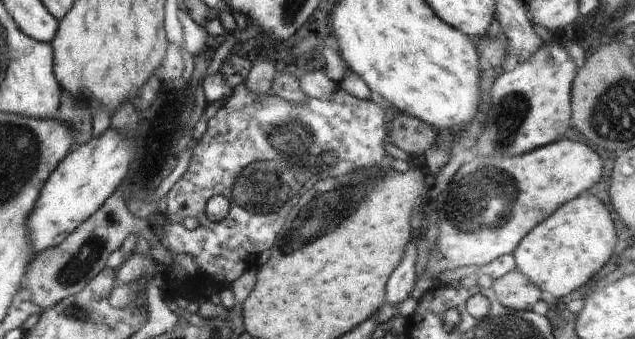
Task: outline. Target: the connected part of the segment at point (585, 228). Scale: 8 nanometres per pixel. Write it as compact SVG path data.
M583 192L561 205L547 220L539 223L512 254L516 270L541 292L563 298L590 282L612 258L619 241L606 205L592 194Z

